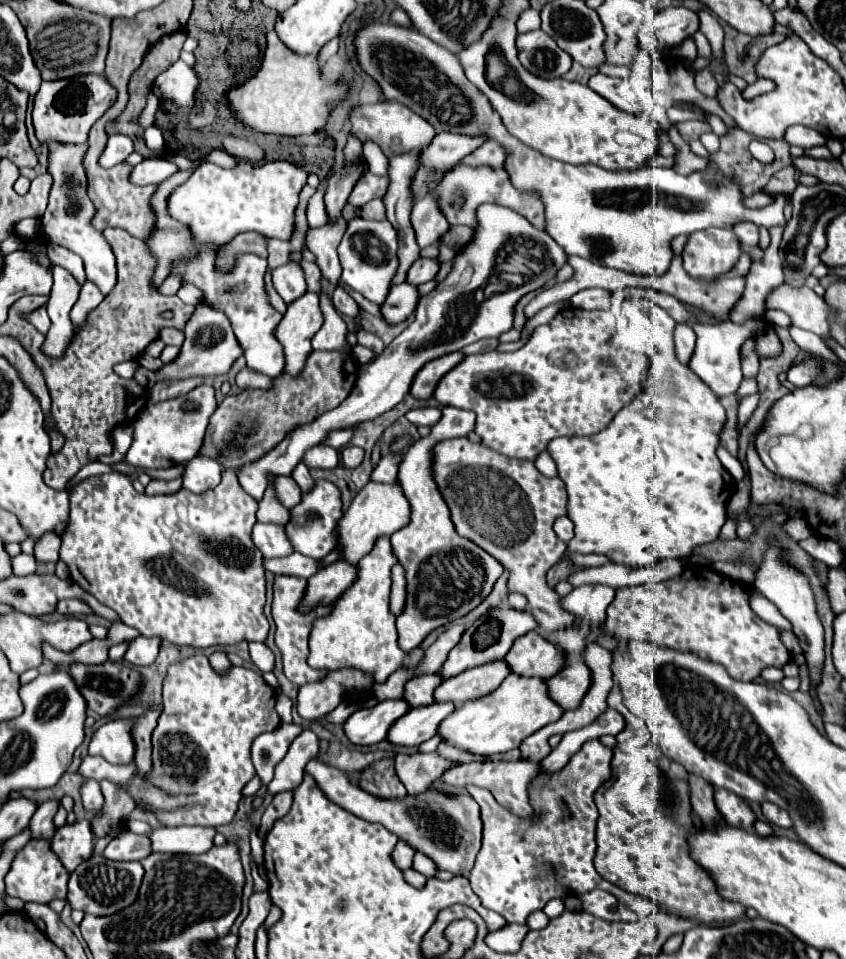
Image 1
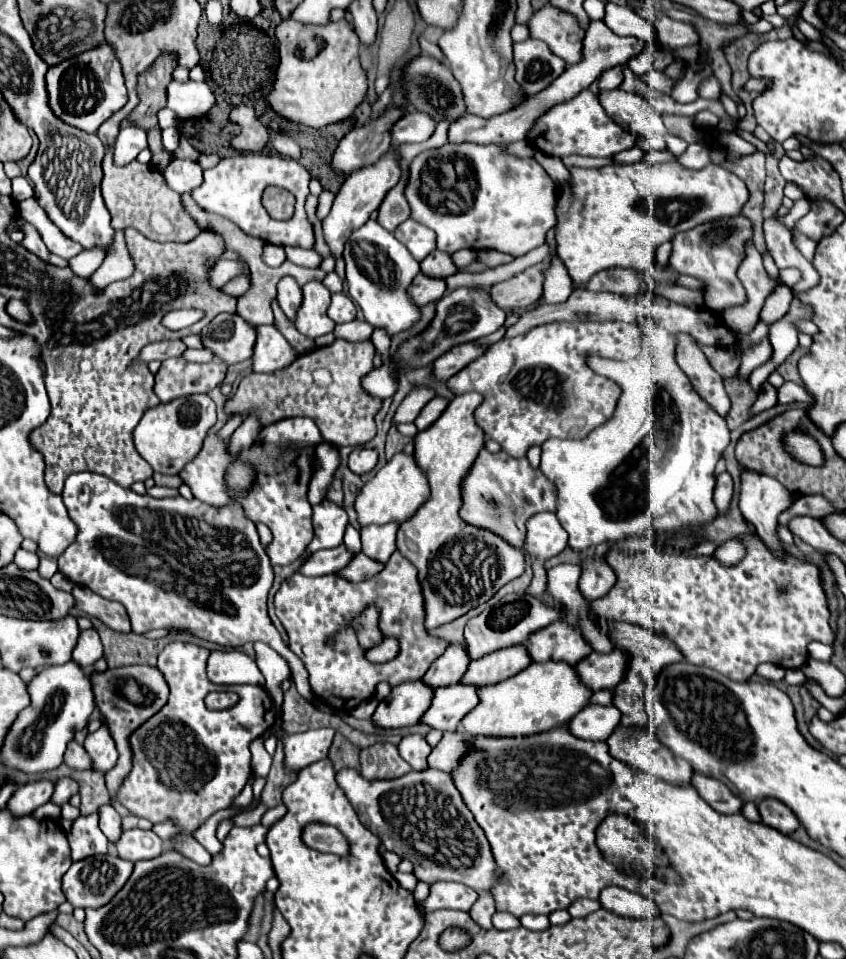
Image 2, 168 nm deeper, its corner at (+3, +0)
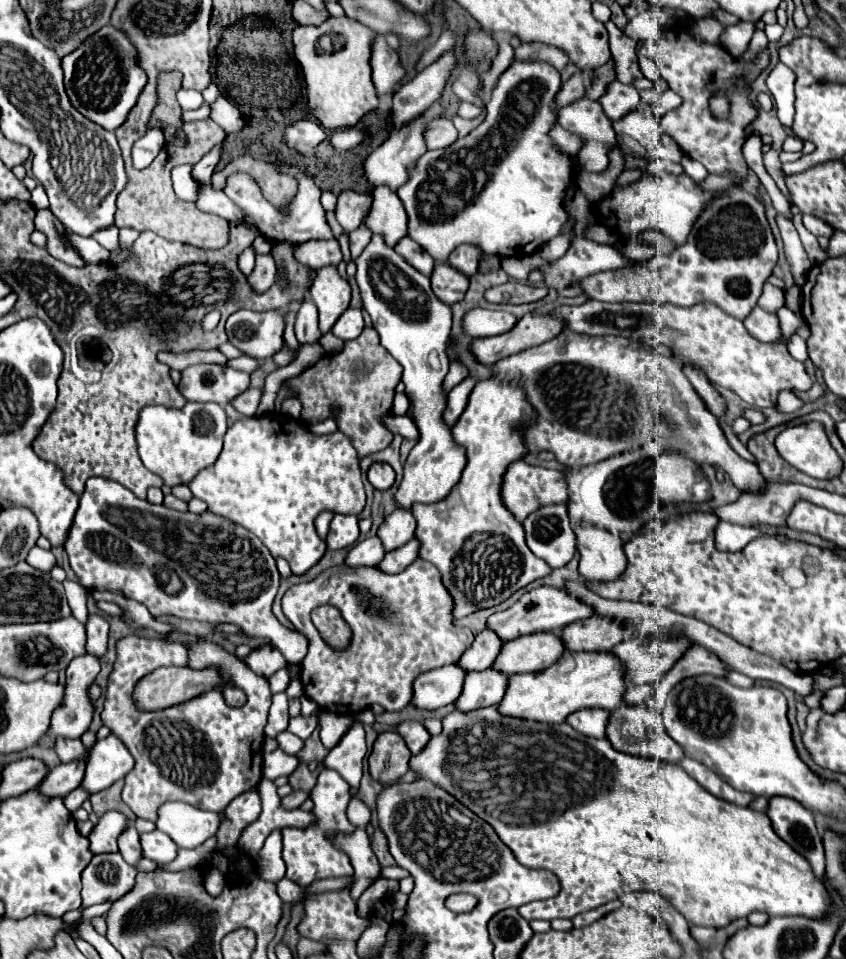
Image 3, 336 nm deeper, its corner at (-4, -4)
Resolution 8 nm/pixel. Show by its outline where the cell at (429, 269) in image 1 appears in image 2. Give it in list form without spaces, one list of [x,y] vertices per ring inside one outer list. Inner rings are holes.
[[[435,250],[433,254],[429,254],[423,262],[421,262],[421,272],[425,276],[433,276],[433,278],[447,278],[451,274],[457,272],[455,264],[451,262],[451,256],[441,252],[441,250]]]

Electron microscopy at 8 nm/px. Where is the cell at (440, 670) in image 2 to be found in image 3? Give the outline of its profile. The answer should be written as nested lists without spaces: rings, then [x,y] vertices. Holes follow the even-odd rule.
[[[484,628],[474,644],[462,654],[460,658],[460,666],[466,670],[466,672],[474,672],[474,670],[484,670],[484,668],[490,668],[496,660],[496,656],[500,654],[500,648],[504,646],[504,642],[496,636],[496,632],[492,632],[490,628]]]

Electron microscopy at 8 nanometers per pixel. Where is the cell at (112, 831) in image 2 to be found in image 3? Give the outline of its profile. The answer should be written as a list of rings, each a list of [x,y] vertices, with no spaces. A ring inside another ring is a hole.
[[[130,826],[120,838],[118,838],[118,846],[120,846],[120,854],[122,854],[122,858],[128,862],[128,864],[132,864],[132,866],[136,866],[138,862],[140,862],[140,834],[136,832],[136,828],[134,826]]]

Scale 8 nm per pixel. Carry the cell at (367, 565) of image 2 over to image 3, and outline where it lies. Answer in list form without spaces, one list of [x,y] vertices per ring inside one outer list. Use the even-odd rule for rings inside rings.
[[[412,538],[402,548],[386,552],[386,556],[384,556],[384,560],[380,562],[378,568],[384,570],[384,572],[388,572],[388,574],[402,572],[404,568],[408,568],[408,564],[412,564],[412,560],[418,558],[418,552],[420,552],[420,542],[416,538]]]

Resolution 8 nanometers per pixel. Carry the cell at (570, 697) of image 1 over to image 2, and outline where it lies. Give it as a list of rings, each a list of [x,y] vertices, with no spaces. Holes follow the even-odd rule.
[[[613,650],[609,654],[591,652],[585,660],[581,660],[575,666],[577,666],[579,680],[587,688],[593,688],[593,692],[597,692],[597,690],[615,688],[615,684],[619,684],[619,680],[623,678],[625,664],[627,664],[625,654]]]

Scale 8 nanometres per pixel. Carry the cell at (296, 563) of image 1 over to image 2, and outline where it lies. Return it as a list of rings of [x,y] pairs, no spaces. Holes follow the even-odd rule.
[[[343,544],[337,548],[331,548],[331,550],[317,550],[299,566],[297,572],[303,576],[327,576],[327,574],[339,572],[343,566],[347,566],[347,562],[351,558],[353,558],[353,554],[349,554]]]

